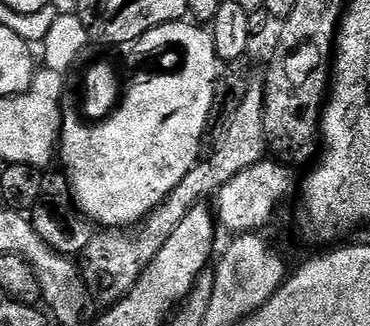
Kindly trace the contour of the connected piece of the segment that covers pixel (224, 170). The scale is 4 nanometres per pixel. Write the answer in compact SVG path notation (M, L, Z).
M263 79L248 80L248 89L238 110L234 110L234 114L224 120L222 130L214 137L213 144L216 145L213 146L212 153L209 156L207 153L196 163L190 174L186 174L186 178L182 178L182 182L178 182L178 186L174 186L168 197L149 216L145 216L138 226L127 230L100 230L93 235L79 265L89 297L95 303L97 300L101 309L111 308L123 296L130 294L142 270L146 270L146 266L154 262L154 254L158 254L158 250L166 246L166 238L174 234L174 226L178 226L178 222L186 218L193 206L213 197L222 186L226 186L226 182L230 182L230 178L234 178L234 174L242 174L242 170L265 159L268 139L264 133Z

